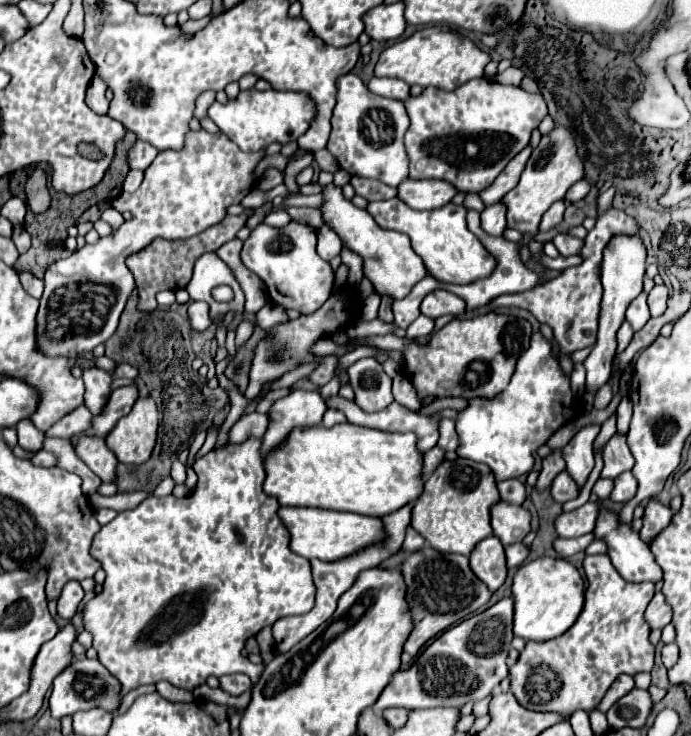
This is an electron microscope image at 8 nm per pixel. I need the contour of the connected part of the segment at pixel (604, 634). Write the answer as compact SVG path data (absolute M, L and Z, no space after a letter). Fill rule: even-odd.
M590 555L584 559L584 573L588 577L588 587L584 591L584 609L576 623L560 637L550 641L526 641L526 649L520 653L516 665L510 667L510 691L518 703L530 711L552 711L570 719L578 709L592 711L602 701L608 687L622 673L636 675L650 671L654 665L654 645L648 641L650 625L644 619L644 611L654 597L654 583L630 583L624 581L606 555Z

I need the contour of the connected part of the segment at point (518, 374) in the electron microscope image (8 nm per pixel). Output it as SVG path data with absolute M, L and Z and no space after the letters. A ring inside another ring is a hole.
M536 331L530 347L516 363L510 385L494 399L468 399L468 407L458 411L456 433L460 445L456 453L458 457L486 463L498 481L518 479L520 475L532 471L538 447L542 447L562 425L576 419L578 409L580 407L576 405L570 389L570 377L562 373L558 357L552 351L552 343Z

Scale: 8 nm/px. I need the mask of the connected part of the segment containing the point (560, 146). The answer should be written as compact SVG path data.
M554 127L554 131L546 137L542 137L540 145L534 149L534 153L528 159L528 165L520 177L520 183L502 197L502 205L506 207L506 219L508 229L516 229L522 235L536 237L538 235L538 221L548 211L548 207L564 199L568 187L572 187L578 179L584 177L582 161L576 153L576 143L570 131L562 131L562 127Z

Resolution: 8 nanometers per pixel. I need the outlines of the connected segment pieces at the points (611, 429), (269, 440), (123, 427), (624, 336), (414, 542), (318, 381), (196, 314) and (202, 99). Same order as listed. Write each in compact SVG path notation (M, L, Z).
M614 413L614 415L611 415L610 418L601 425L600 433L594 441L595 452L601 451L600 449L604 447L606 441L616 433L616 418L617 415Z
M292 391L288 397L276 401L270 409L270 431L264 435L262 455L270 453L294 427L320 425L326 409L318 391Z
M138 397L132 411L122 417L106 437L108 449L120 463L142 465L154 449L158 409L152 397Z
M624 321L624 325L622 325L620 331L618 331L618 349L616 349L615 356L617 356L622 349L628 347L630 339L632 339L632 329L630 329L630 325Z
M408 527L408 529L406 529L406 539L404 539L404 545L402 545L402 547L404 547L406 551L414 553L414 551L418 551L418 549L422 547L422 543L424 543L424 541L422 541L422 535L418 535L412 527Z
M332 355L332 357L322 357L320 359L320 367L310 375L310 381L314 383L314 385L318 385L318 387L322 387L322 385L326 385L338 371L336 371L336 357Z
M194 301L188 307L188 317L190 317L190 325L194 331L204 331L212 323L208 303L204 303L204 301Z
M202 91L198 95L198 99L196 99L196 111L194 111L194 115L198 119L206 117L206 111L208 111L210 103L214 103L214 99L216 99L216 91Z

